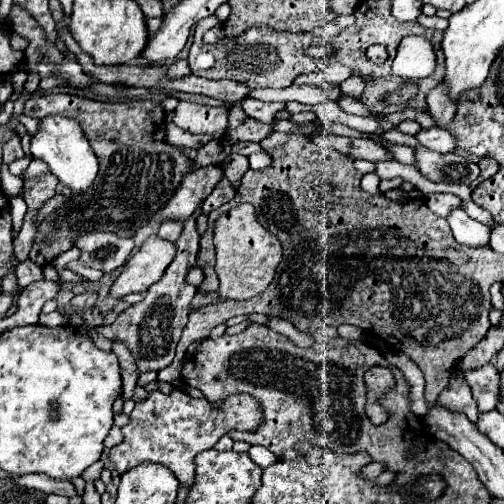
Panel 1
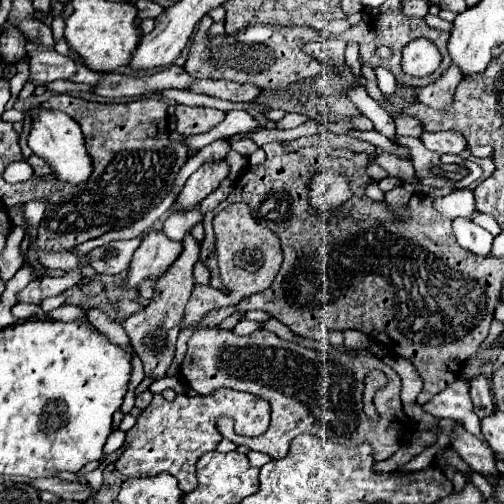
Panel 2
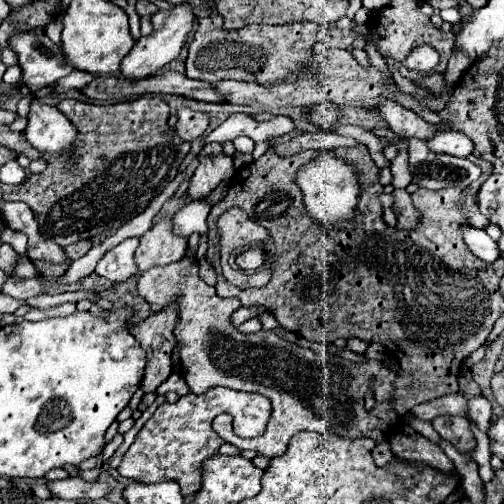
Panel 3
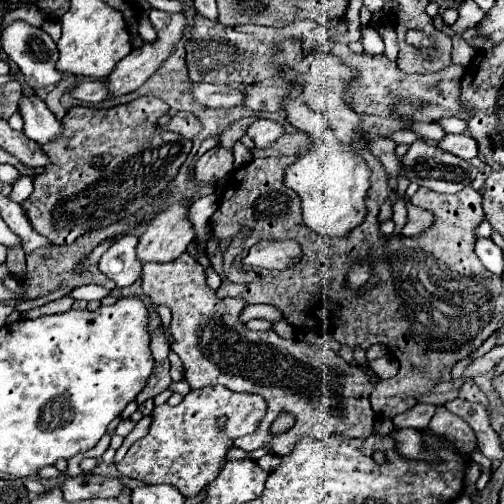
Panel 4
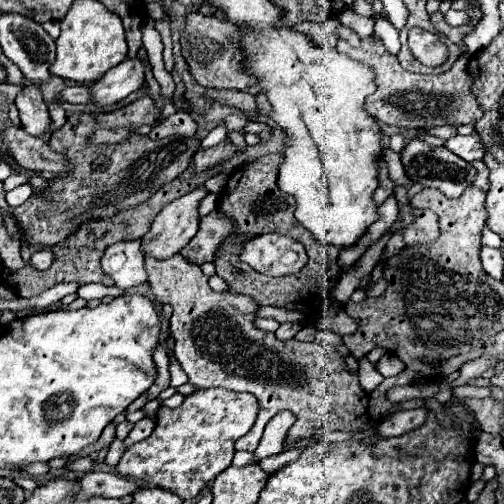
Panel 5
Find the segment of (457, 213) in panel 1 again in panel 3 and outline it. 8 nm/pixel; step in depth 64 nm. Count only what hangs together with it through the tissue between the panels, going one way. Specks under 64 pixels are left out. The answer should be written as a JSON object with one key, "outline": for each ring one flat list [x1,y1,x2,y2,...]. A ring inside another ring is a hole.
{"outline":[[470,226,464,230,464,240,472,250,472,254,476,254,486,264,494,264,500,258,498,244,484,230,476,230,474,226]]}

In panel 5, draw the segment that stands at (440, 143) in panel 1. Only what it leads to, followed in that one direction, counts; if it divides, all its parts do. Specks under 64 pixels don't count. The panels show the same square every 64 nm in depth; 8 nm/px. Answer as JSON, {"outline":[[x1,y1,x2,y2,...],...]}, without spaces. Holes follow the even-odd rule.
{"outline":[[454,136,446,142,446,148,452,150,456,156,464,158,466,162,484,158,484,144,478,136]]}

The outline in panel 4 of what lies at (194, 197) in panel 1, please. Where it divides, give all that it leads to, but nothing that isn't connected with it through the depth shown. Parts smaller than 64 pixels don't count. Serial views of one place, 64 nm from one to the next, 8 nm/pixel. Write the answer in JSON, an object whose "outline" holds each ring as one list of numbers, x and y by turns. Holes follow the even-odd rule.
{"outline":[[216,146,198,158,194,176,198,182,210,186,216,182,214,178,224,178,234,170,232,162,234,162,232,150,224,148,224,146]]}

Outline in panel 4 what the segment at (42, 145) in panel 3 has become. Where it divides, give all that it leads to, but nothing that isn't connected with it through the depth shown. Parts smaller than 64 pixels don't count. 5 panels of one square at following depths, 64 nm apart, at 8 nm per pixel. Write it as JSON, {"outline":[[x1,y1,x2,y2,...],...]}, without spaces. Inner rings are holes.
{"outline":[[36,94,22,96,18,100,18,108,24,120,24,134,30,140,38,144,48,144,62,132,62,122,56,120,56,116,48,110,44,100]]}

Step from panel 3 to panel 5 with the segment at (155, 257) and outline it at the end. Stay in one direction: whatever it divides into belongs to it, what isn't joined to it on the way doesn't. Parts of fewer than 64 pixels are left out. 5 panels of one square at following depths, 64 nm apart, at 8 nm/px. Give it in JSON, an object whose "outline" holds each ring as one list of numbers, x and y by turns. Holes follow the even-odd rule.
{"outline":[[204,186,166,204,152,222,150,232,142,238,142,252,158,260,178,254,198,232,198,206,208,194]]}

